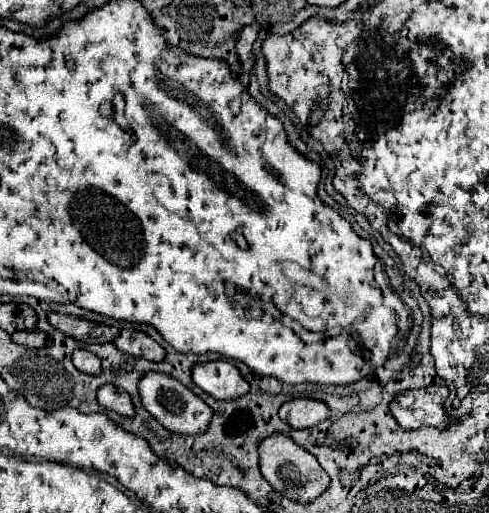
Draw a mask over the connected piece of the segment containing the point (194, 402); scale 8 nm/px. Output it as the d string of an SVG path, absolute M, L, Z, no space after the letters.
M146 371L144 377L140 379L138 391L140 391L144 409L150 411L166 429L174 433L182 433L182 435L194 435L208 429L208 423L212 419L212 409L178 379L160 371Z

